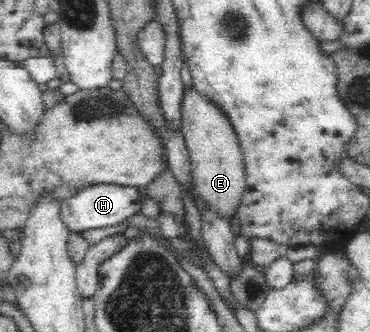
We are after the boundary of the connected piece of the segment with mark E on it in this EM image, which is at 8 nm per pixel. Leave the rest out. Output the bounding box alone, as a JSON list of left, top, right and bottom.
[181,84,245,219]

